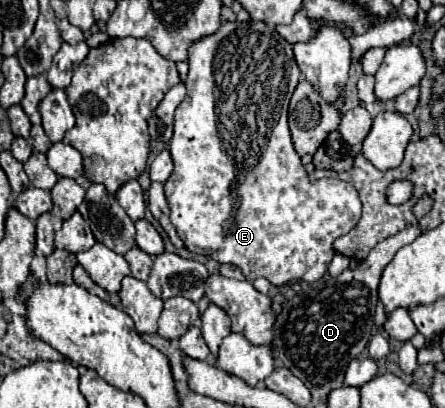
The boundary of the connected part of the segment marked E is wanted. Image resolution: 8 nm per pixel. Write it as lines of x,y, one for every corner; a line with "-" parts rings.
222,21
220,29
216,33
206,35
206,37
192,43
192,47
188,51
188,63
190,63
190,71
188,71
188,77
184,83
188,89
188,95
176,109
174,137
170,139
170,153
172,153
172,161
174,161
174,171
172,171
170,179
164,183
166,199
170,205
170,221
176,227
178,237
184,241
186,249
192,255
194,253
196,255
208,255
208,257
216,259
218,263
232,263
232,265
240,267
240,271
246,275
248,281
264,277
270,281
272,287
282,287
282,285
288,285
292,281
308,281
308,283
318,281
320,277
324,277
324,273
328,271
328,267
332,263
334,239
348,233
358,223
362,207
360,207
358,193
350,183
340,181
340,179
310,181
304,167
302,167
300,155
294,151
286,113
288,113
288,103
290,103
292,91
300,81
300,69
294,61
292,45
284,37
280,37
276,31
272,31
272,37
262,37
260,33
252,31
248,23

